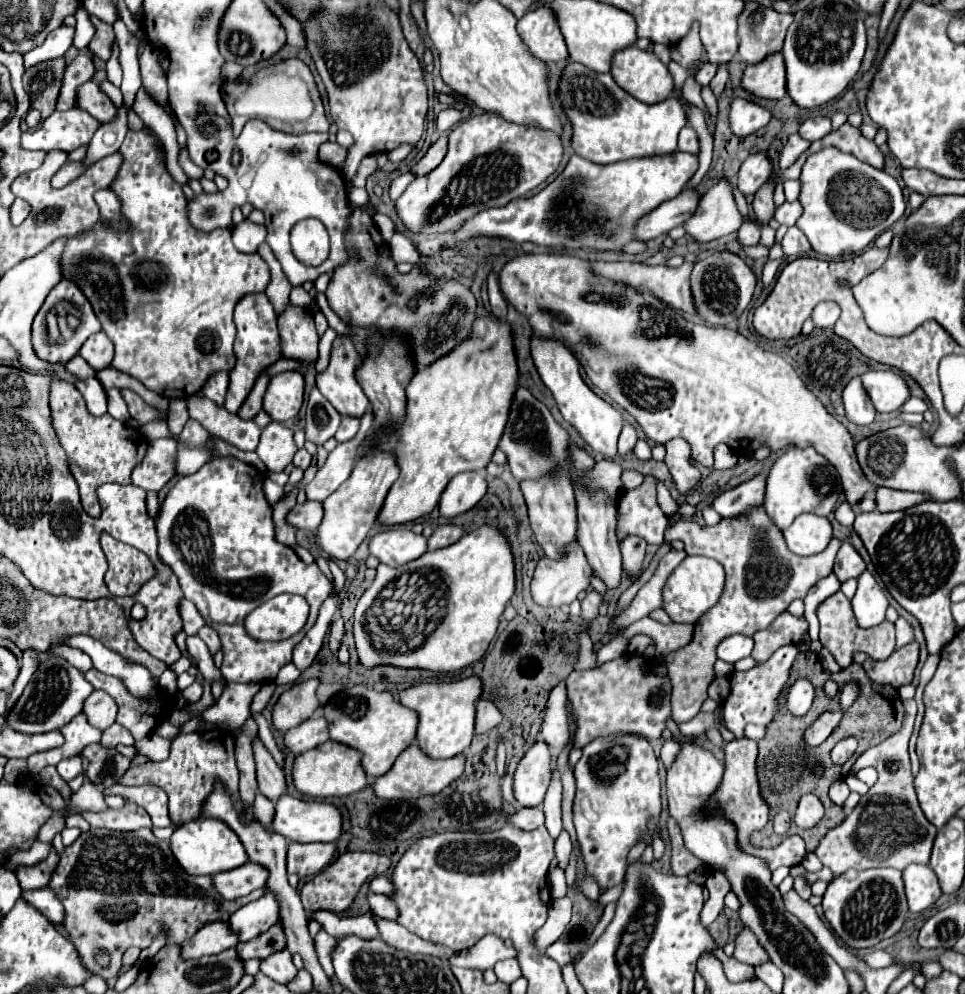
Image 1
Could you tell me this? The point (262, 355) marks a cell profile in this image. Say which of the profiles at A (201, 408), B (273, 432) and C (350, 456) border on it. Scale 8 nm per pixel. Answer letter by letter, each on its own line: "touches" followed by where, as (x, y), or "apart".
A: touches (228, 410)
B: apart
C: apart

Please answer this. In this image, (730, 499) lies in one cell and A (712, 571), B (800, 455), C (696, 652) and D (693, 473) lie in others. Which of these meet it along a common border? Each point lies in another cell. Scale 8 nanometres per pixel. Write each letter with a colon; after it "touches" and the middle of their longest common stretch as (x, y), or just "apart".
A: apart
B: touches (765, 487)
C: touches (743, 514)
D: apart

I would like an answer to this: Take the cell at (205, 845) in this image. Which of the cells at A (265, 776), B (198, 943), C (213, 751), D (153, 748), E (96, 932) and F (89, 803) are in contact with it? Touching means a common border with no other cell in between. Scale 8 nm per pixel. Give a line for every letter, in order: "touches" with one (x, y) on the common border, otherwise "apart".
A: apart
B: apart
C: touches (189, 822)
D: apart
E: touches (180, 866)
F: apart

